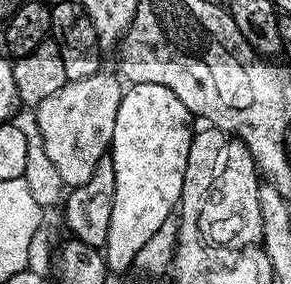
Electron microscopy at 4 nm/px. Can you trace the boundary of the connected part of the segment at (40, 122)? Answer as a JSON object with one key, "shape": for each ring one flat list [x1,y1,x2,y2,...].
{"shape":[[99,71,88,78,68,80,62,89,58,89,58,93,46,97,46,101,42,101,34,108,35,130,42,137,46,155,50,157,50,161,54,161,54,169,58,169,67,188,71,189,90,181,98,161,109,152,123,92,124,85,117,74]]}

